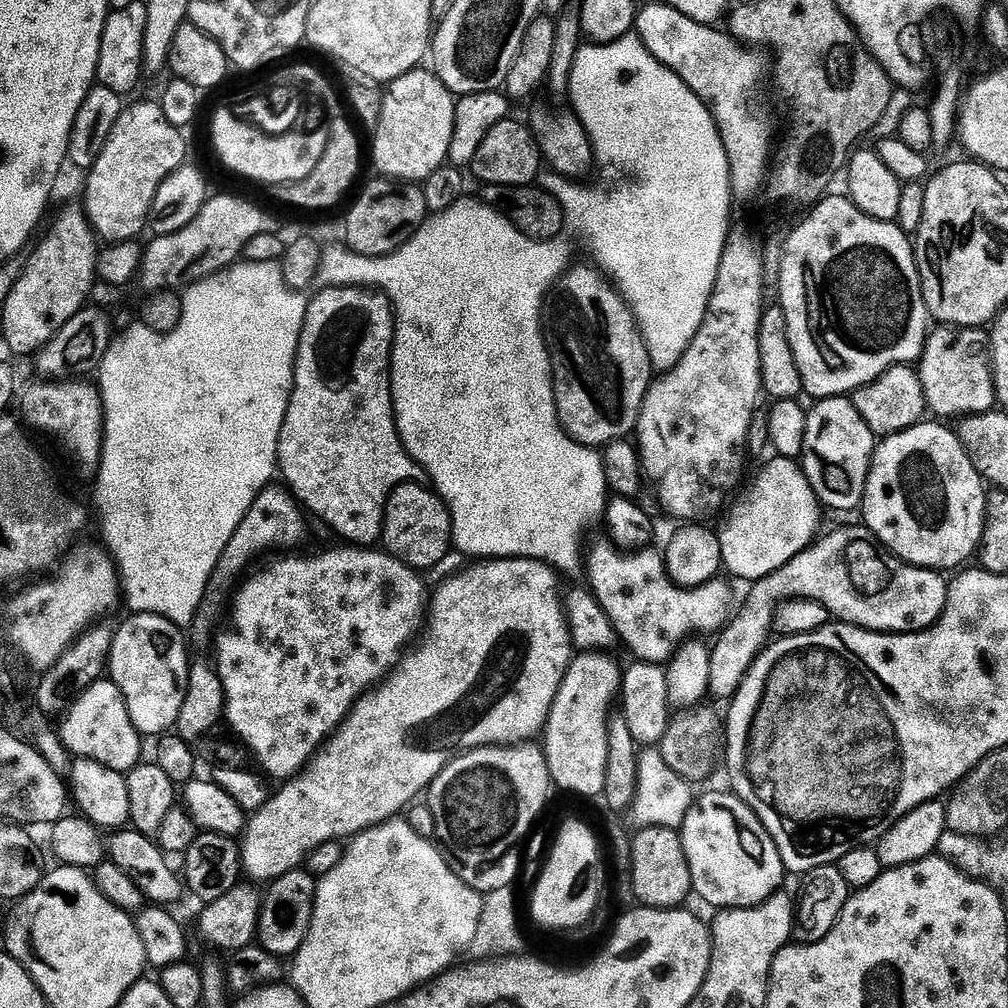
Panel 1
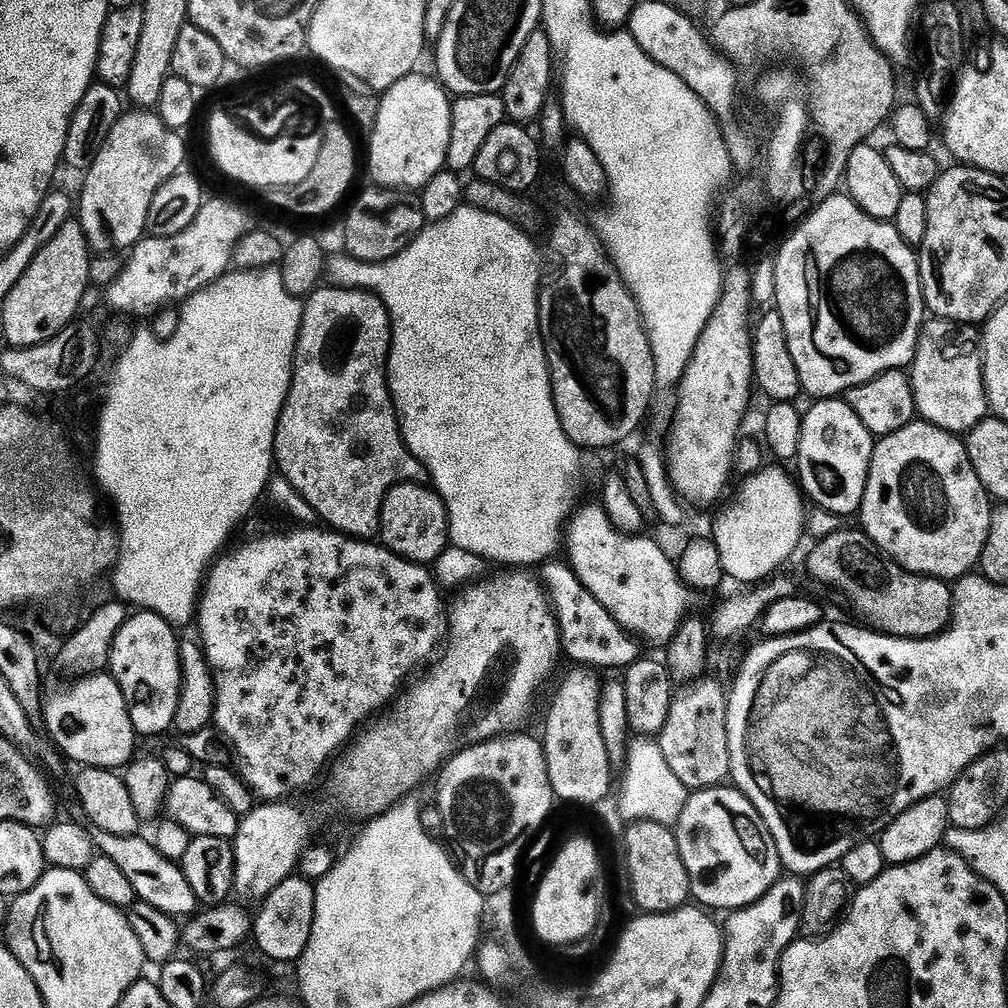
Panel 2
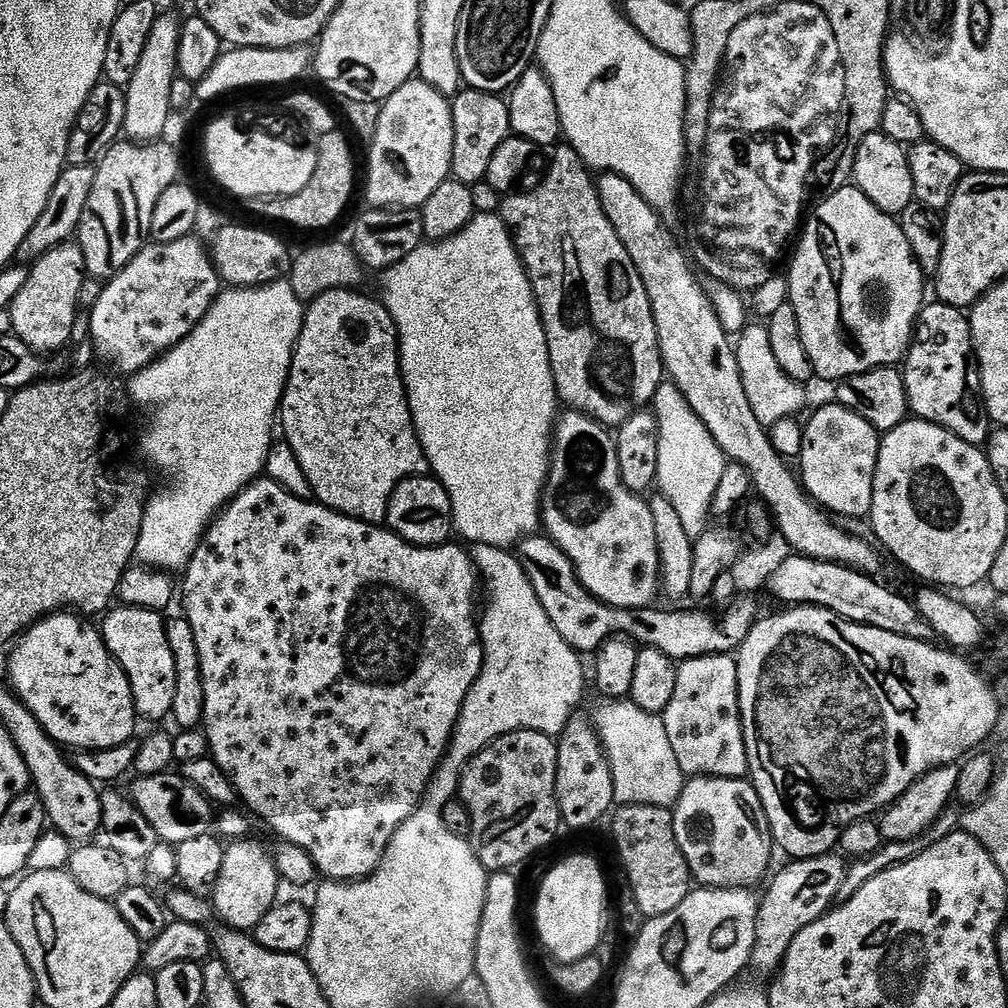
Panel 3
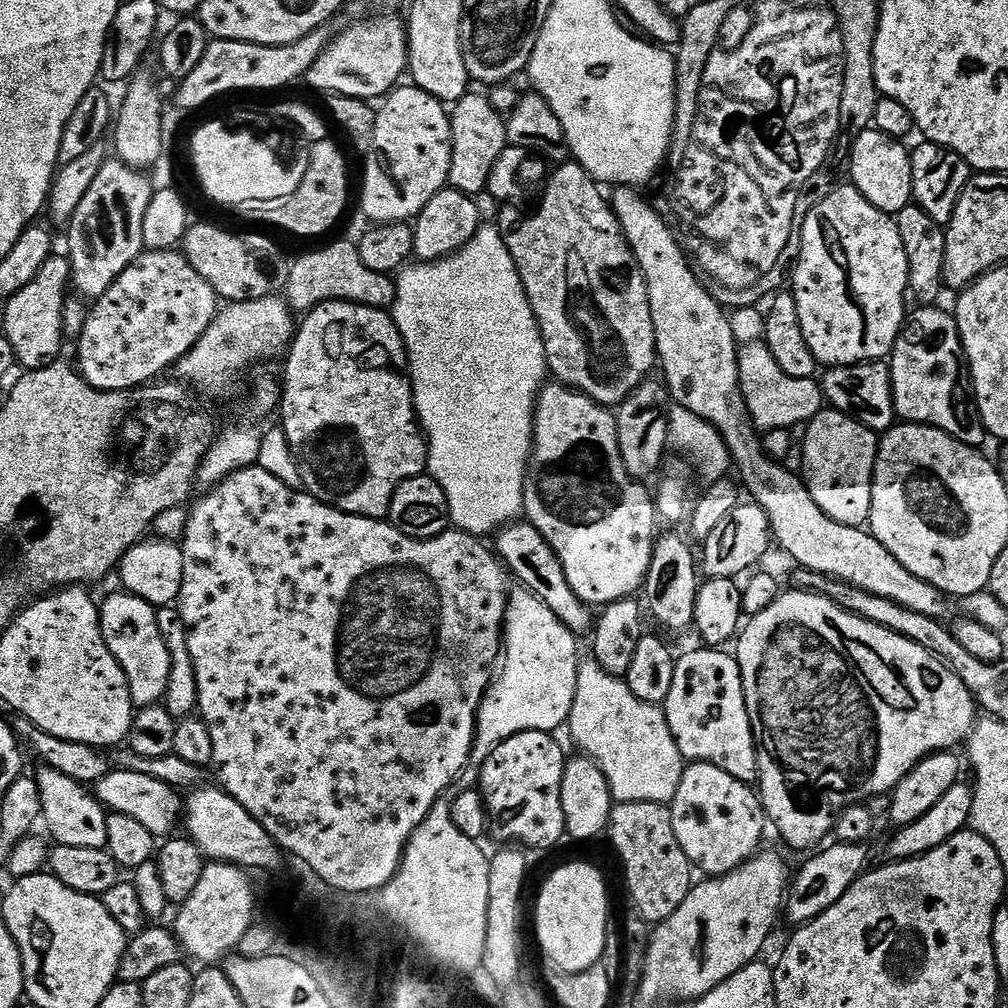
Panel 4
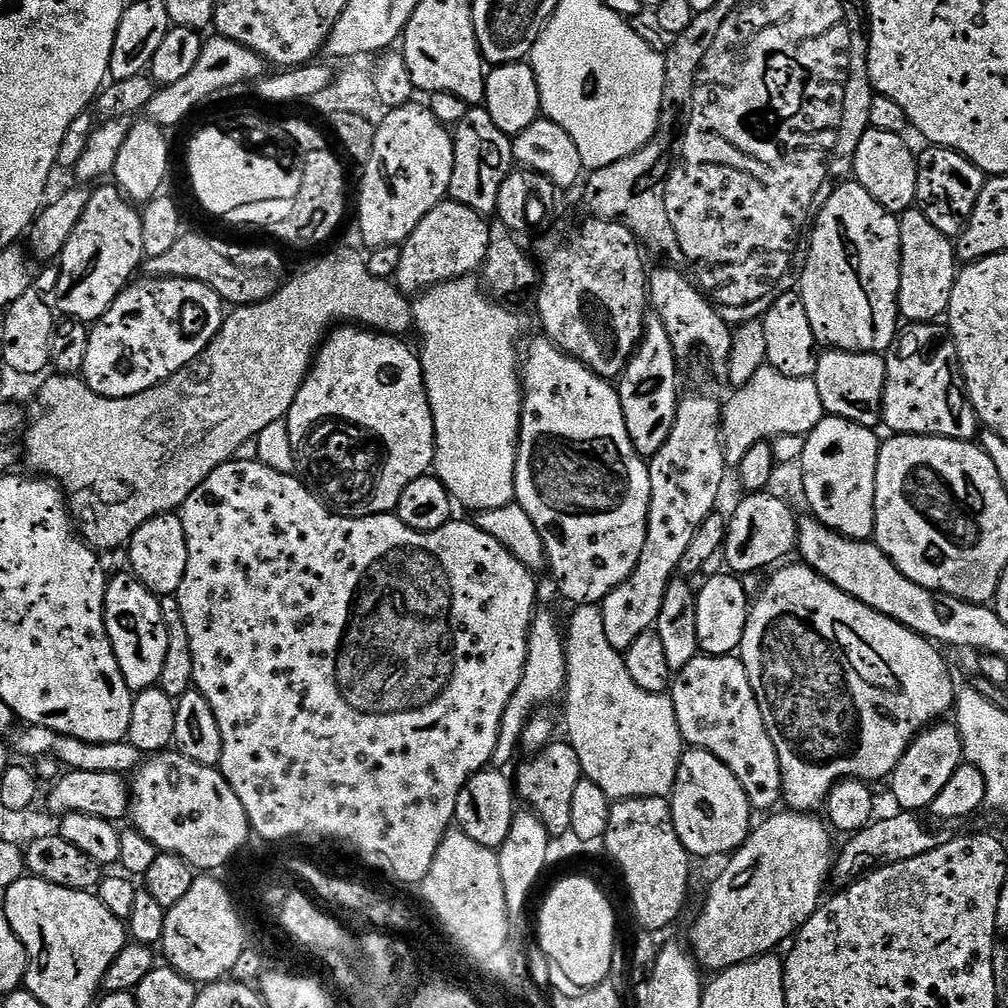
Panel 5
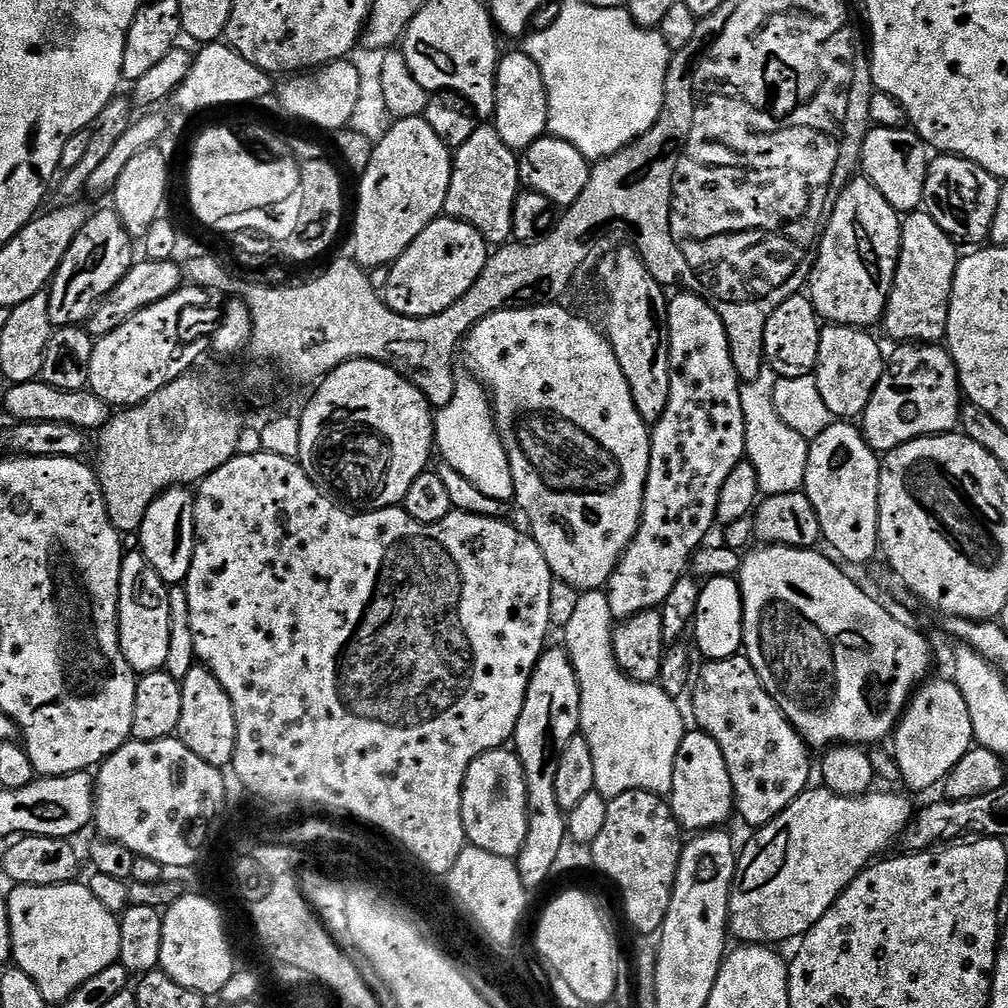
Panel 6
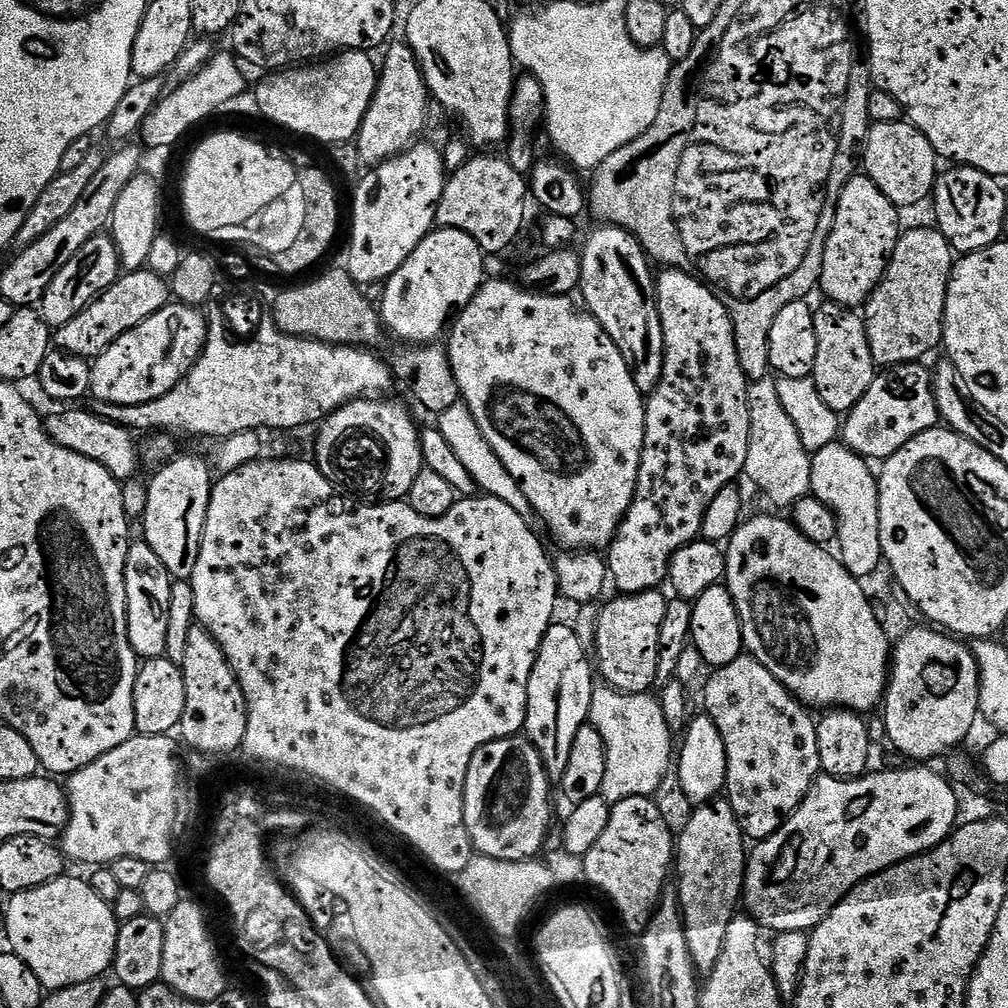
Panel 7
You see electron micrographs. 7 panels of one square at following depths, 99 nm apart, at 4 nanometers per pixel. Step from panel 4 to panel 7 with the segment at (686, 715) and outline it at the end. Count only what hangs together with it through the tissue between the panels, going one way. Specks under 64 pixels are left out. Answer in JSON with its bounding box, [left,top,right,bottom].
[703,654,821,842]

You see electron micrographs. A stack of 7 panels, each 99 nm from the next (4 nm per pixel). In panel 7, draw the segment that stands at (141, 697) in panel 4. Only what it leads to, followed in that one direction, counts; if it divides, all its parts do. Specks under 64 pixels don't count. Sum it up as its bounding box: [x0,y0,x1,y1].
[124,540,173,661]

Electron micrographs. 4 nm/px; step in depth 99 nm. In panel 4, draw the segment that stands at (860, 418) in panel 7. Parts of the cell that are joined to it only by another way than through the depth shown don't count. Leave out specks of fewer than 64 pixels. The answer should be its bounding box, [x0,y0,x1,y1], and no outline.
[890,306,986,449]

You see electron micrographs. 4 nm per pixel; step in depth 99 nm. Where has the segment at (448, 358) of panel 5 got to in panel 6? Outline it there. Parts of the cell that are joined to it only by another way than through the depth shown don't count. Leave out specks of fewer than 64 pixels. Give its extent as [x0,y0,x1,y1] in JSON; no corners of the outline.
[434,378,514,501]

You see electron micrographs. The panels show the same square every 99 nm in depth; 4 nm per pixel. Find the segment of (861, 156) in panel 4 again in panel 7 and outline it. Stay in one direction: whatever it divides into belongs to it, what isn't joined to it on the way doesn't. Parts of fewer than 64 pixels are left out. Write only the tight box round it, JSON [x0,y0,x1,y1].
[862,122,938,209]

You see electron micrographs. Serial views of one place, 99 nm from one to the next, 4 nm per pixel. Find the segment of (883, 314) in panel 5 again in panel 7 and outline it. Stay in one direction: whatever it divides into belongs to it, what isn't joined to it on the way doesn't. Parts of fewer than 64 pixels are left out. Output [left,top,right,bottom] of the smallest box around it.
[818,174,896,309]

